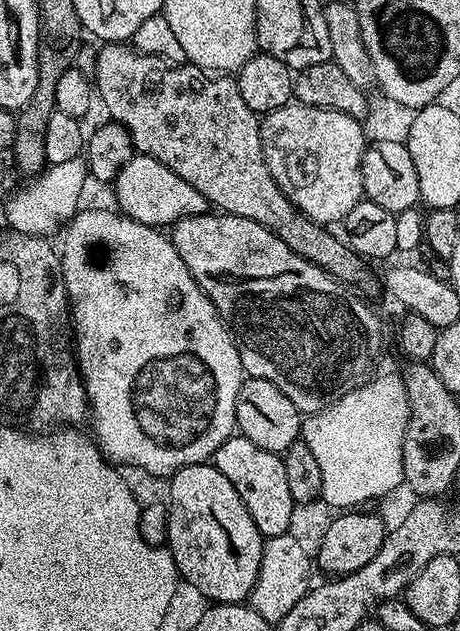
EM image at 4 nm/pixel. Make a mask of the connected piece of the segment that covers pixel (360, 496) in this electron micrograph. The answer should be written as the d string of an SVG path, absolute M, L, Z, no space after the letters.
M393 373L374 376L365 385L339 398L321 413L306 416L301 422L300 440L304 441L319 463L323 474L320 500L332 505L337 511L349 511L361 507L372 497L385 497L392 489L402 488L403 475L403 435L407 431L409 404L404 380Z

